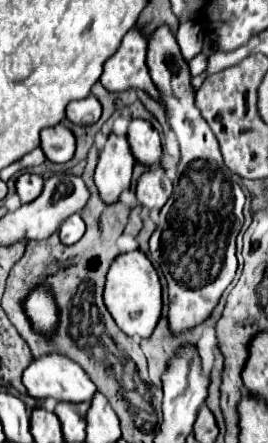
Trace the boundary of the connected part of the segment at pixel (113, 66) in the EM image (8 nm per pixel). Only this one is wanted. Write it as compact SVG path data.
M134 25L130 33L122 39L118 51L108 59L108 65L104 65L104 73L100 77L102 85L108 91L124 91L128 87L140 87L148 91L156 101L160 101L158 91L148 75L146 55L148 51L148 39L142 35L140 27Z

